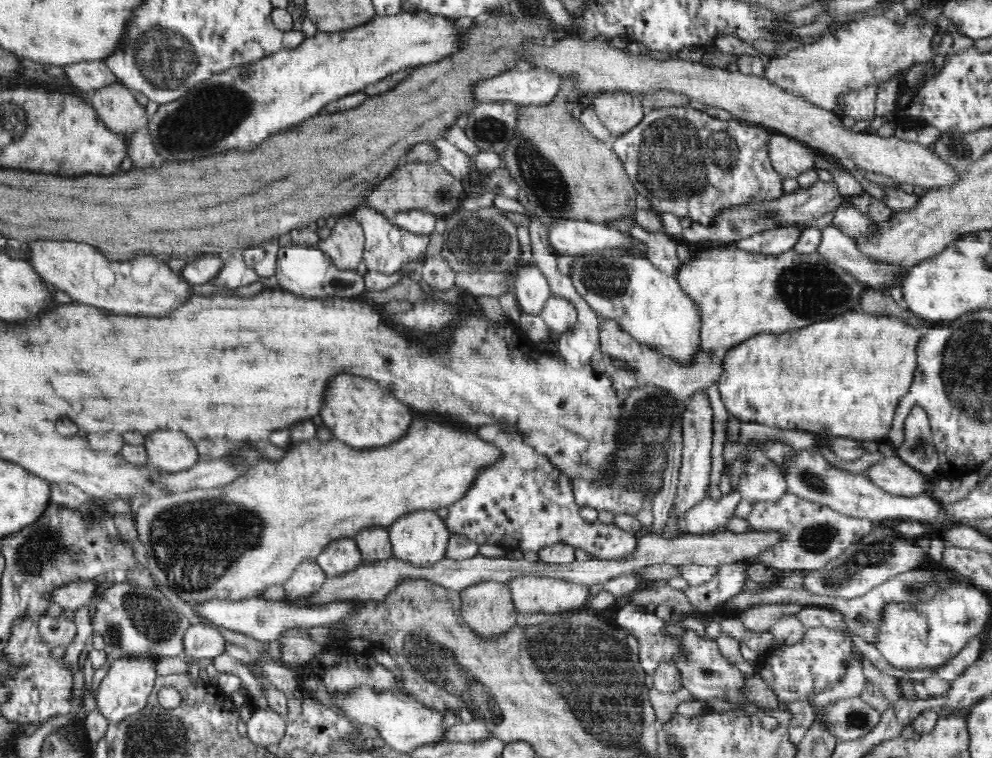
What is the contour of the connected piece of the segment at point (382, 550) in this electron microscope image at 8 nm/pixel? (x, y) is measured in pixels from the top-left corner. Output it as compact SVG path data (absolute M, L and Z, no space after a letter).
M375 526L362 529L353 540L360 549L361 564L375 564L393 556L387 527Z

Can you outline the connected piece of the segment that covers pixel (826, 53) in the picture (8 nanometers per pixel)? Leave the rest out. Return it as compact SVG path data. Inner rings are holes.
M908 16L906 24L896 24L895 21L888 20L886 17L867 17L858 18L851 21L843 28L837 30L836 34L826 34L818 42L809 45L803 45L801 48L788 52L787 56L776 57L764 67L763 76L768 82L775 82L782 86L784 90L790 90L792 94L803 95L808 103L816 107L839 116L841 110L840 96L848 90L862 90L864 86L874 86L881 82L891 79L896 72L904 72L912 62L924 62L929 64L928 60L934 56L934 50L930 48L930 38L938 32L938 22L912 22Z

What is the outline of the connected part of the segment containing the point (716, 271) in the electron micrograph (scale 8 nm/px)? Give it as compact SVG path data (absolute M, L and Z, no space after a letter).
M733 245L714 246L692 253L694 257L690 262L681 263L675 277L687 295L699 305L700 346L704 352L713 351L724 355L732 346L738 346L756 334L782 334L804 328L812 322L824 322L829 319L828 316L850 312L852 309L861 311L857 306L859 297L868 289L846 270L825 262L818 253L798 254L792 249L779 255L754 254L736 249Z

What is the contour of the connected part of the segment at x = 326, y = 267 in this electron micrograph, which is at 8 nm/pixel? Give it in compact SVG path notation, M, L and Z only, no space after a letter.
M291 244L279 248L275 274L278 288L301 297L358 297L365 292L363 276L354 270L340 270L318 246Z

